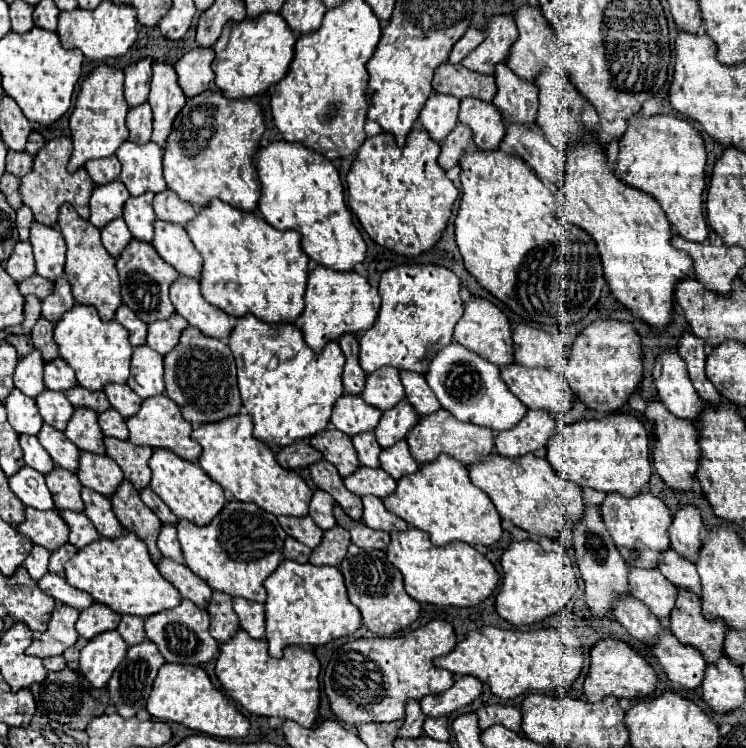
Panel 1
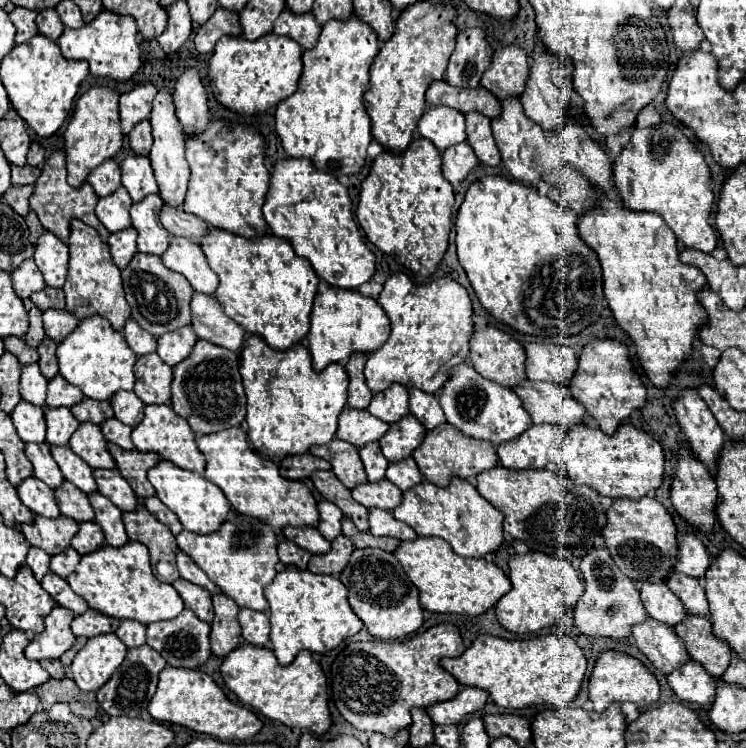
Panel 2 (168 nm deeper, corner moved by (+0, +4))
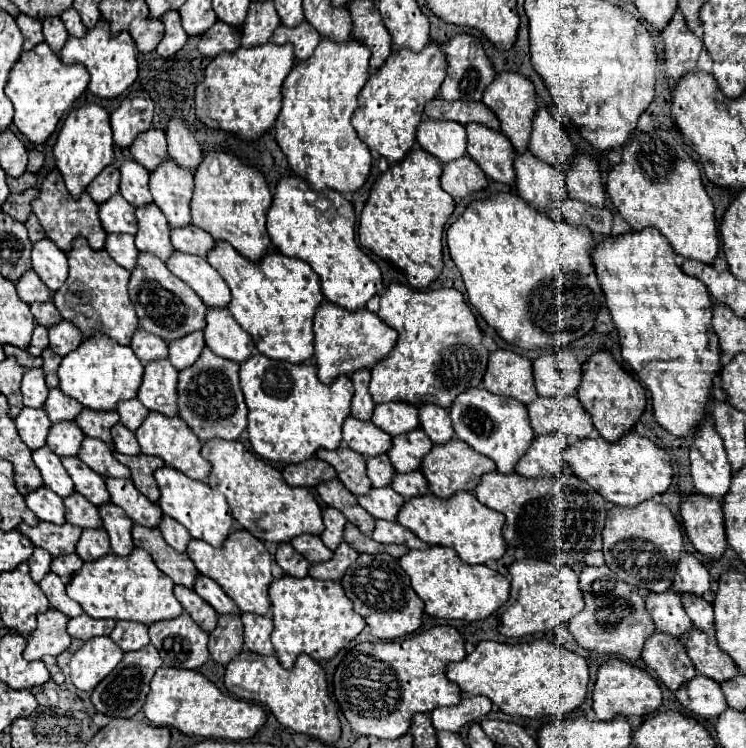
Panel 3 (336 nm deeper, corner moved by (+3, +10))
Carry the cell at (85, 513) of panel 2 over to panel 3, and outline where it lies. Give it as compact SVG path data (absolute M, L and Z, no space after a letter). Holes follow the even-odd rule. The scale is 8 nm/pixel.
M73 493L73 497L65 499L65 517L67 523L77 525L81 529L99 529L103 527L103 521L99 517L99 509L91 505L83 495Z

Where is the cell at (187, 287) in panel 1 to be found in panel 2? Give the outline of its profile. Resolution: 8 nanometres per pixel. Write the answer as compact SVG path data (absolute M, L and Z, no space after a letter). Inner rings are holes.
M194 291L190 311L192 329L200 339L226 347L230 351L238 351L242 347L244 329L236 321L228 319L228 315L224 315L224 309L220 303L216 303L216 299L212 299L212 295Z

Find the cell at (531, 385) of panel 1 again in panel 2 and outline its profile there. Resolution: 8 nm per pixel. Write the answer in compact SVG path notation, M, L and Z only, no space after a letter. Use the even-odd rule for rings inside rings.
M526 379L514 393L522 399L522 405L534 423L556 423L566 427L582 423L586 415L586 409L556 383Z

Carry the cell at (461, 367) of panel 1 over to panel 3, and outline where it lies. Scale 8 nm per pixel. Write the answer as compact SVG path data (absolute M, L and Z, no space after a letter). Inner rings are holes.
M483 385L457 397L457 403L453 403L453 409L449 409L449 415L455 437L477 453L493 459L497 463L497 471L505 475L515 473L515 465L531 447L535 437L525 405L517 405L517 401L509 401L509 397L493 397L493 393L489 393Z

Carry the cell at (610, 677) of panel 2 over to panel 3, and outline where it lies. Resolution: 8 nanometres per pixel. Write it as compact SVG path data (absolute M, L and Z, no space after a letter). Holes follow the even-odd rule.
M611 657L607 663L599 667L595 689L593 689L593 711L599 721L611 721L617 715L647 717L659 709L661 701L663 701L661 689L647 671L635 665L629 665L627 661L617 661L617 657Z

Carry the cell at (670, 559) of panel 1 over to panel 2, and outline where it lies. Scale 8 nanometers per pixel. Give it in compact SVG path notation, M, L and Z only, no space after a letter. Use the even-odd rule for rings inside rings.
M672 571L666 579L666 585L680 597L688 613L708 615L708 601L706 601L704 587L700 585L700 579Z

